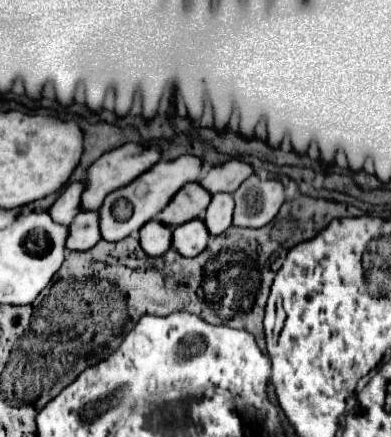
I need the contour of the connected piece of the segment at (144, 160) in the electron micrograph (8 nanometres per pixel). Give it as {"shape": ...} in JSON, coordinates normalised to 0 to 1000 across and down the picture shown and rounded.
{"shape":[[[325,325],[315,330],[309,339],[294,339],[274,352],[263,352],[228,389],[223,389],[223,403],[217,403],[217,416],[223,416],[223,430],[217,430],[217,444],[207,449],[207,467],[212,467],[212,481],[253,481],[269,449],[284,444],[289,435],[299,430],[315,430],[325,426],[330,416],[340,416],[350,403],[361,403],[366,389],[381,389],[391,375],[402,375],[412,366],[412,339],[407,334],[361,334],[361,330],[345,330],[345,325]]]}

